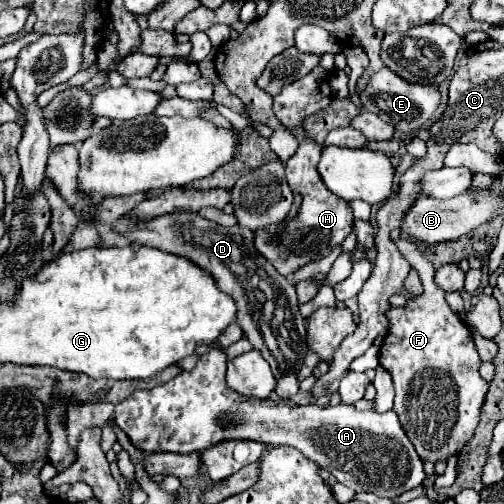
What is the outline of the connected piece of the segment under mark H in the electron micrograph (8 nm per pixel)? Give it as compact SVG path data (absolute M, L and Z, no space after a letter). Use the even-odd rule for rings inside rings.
M305 138L299 142L297 152L285 162L285 176L287 182L291 186L291 190L301 192L303 194L303 204L299 214L289 222L289 224L277 224L273 228L265 228L265 230L257 230L255 232L255 246L257 250L275 266L275 270L283 276L297 272L301 266L305 266L311 260L319 260L325 258L333 246L341 244L345 240L345 236L353 230L353 210L349 206L349 202L341 200L339 196L335 196L333 192L329 192L317 172L317 164L321 158L321 146L311 140ZM275 234L279 234L279 242L273 238Z

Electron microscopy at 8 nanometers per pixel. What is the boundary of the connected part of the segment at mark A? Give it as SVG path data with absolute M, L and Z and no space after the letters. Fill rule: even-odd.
M225 352L203 354L191 372L181 372L167 384L151 390L135 390L133 396L115 406L115 422L143 452L203 452L219 442L253 440L265 446L293 446L305 458L325 466L331 476L357 490L397 498L421 486L423 462L409 442L395 410L357 410L349 404L337 406L287 406L273 400L249 398L231 390L225 382Z

